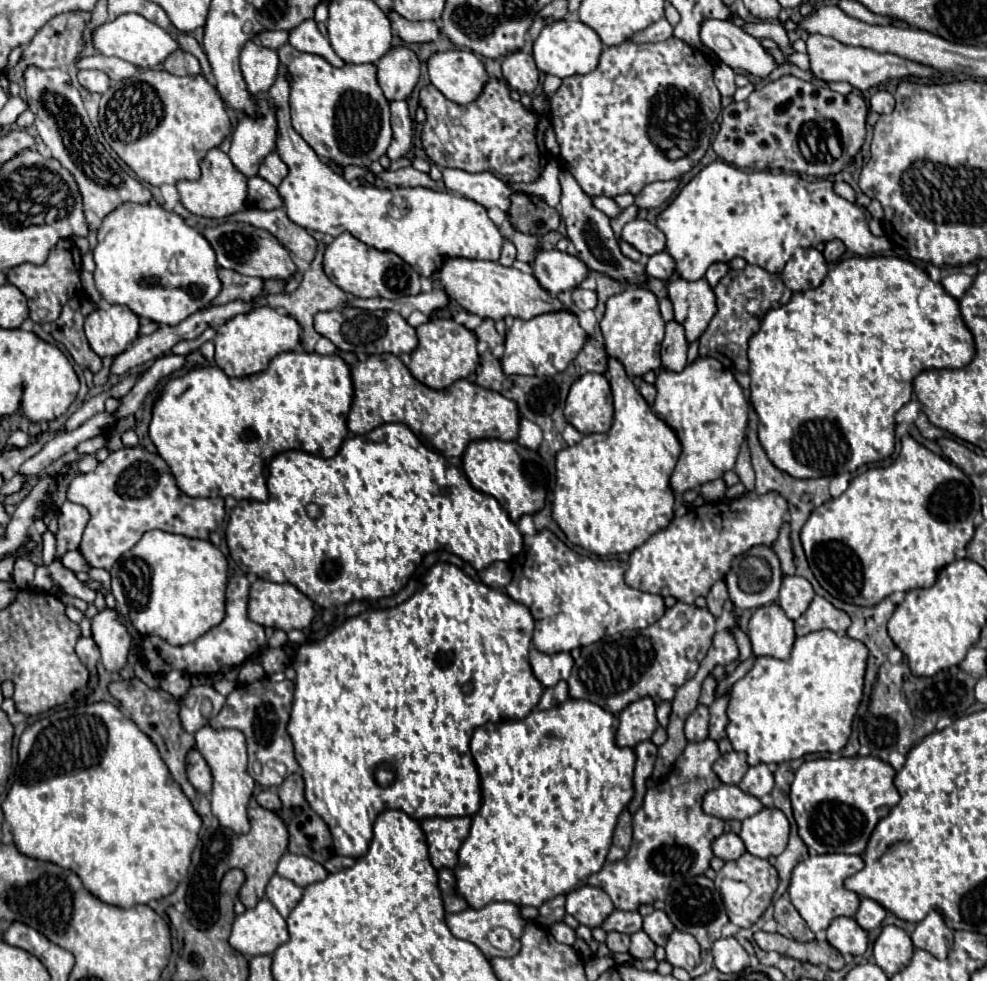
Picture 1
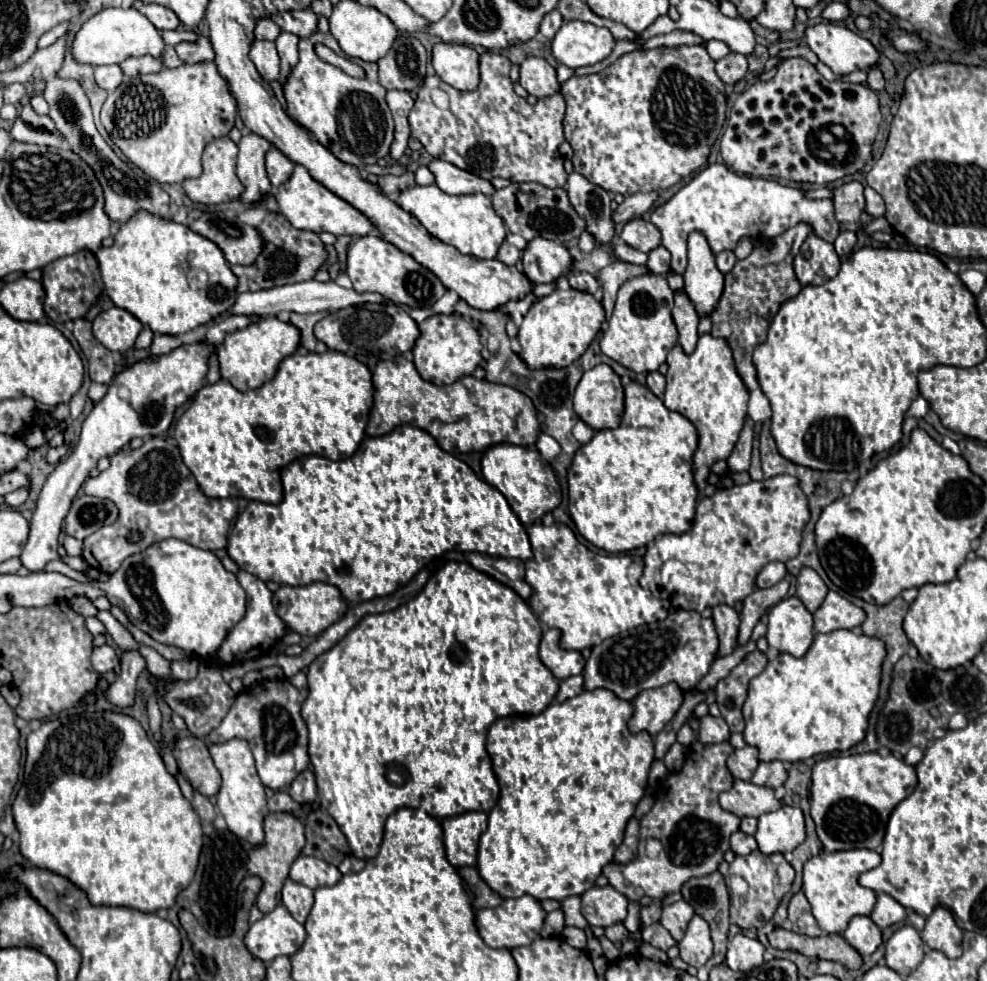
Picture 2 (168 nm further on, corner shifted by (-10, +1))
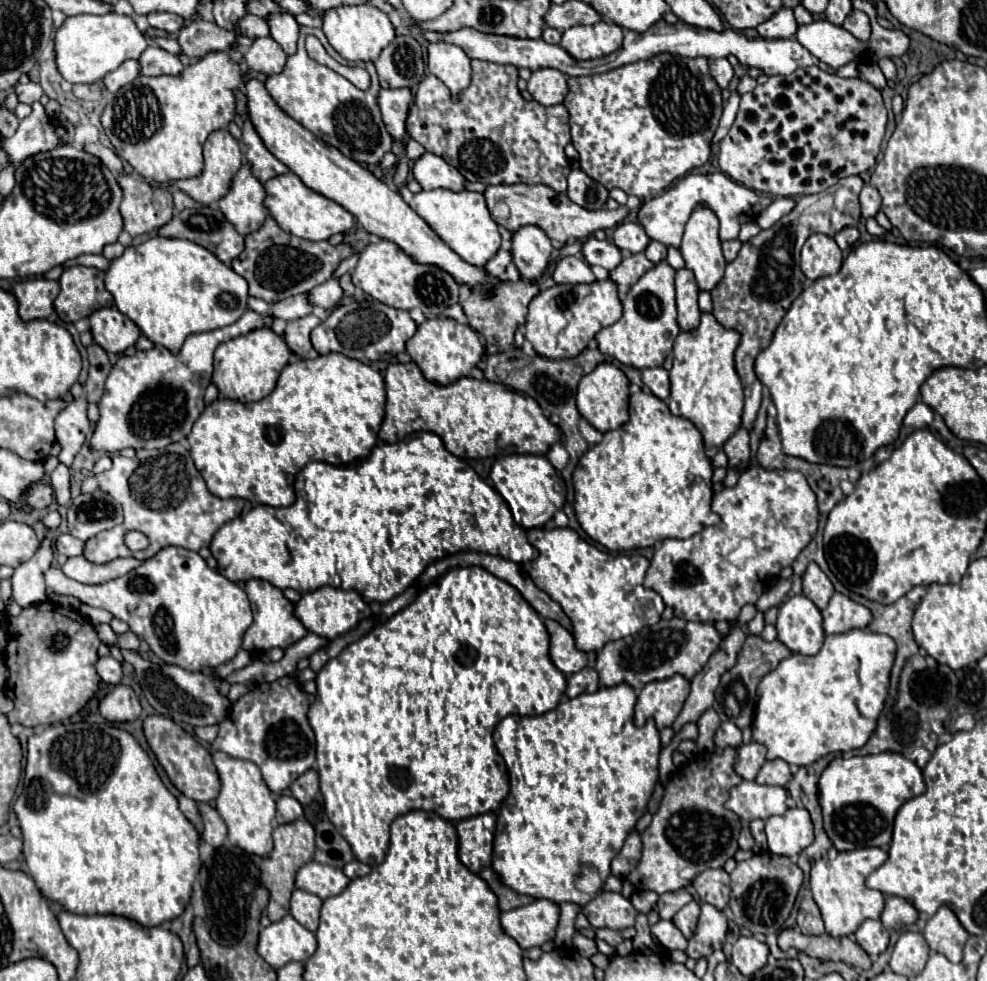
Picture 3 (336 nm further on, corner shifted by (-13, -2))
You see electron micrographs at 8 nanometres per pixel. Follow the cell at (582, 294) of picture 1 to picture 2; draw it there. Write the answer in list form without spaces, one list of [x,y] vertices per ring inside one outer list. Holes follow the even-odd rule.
[[[570,272],[568,274],[568,280],[570,280],[570,286],[574,288],[574,290],[580,290],[580,292],[588,292],[588,294],[596,294],[596,290],[600,288],[600,284],[598,284],[598,280],[592,276],[592,274],[588,274],[588,272]]]

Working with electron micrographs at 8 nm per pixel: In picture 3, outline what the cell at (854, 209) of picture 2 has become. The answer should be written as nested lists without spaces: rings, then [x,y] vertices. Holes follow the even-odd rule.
[[[851,175],[841,179],[837,185],[825,189],[817,195],[803,195],[797,199],[797,205],[791,213],[783,215],[773,227],[761,229],[759,235],[743,243],[739,255],[727,263],[723,279],[711,291],[713,295],[713,315],[725,327],[741,331],[741,343],[735,351],[735,367],[743,381],[745,391],[745,409],[743,409],[743,427],[751,429],[759,405],[761,405],[761,381],[755,375],[755,357],[765,349],[783,315],[795,301],[795,297],[805,289],[807,277],[799,269],[799,251],[811,233],[825,233],[833,237],[843,227],[855,227],[861,219],[859,211],[859,191],[863,179]]]

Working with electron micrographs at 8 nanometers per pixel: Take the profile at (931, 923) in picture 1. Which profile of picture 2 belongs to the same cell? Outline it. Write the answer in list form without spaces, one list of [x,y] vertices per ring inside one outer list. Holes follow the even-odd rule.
[[[944,906],[936,908],[932,916],[926,918],[926,928],[920,932],[920,938],[948,958],[958,958],[962,954],[962,930],[956,926],[952,912]]]

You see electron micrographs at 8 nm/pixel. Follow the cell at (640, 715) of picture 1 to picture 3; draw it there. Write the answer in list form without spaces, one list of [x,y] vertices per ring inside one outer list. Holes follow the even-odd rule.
[[[673,675],[663,681],[647,683],[635,703],[635,725],[643,725],[649,717],[655,719],[657,729],[669,727],[679,715],[689,695],[689,679]]]

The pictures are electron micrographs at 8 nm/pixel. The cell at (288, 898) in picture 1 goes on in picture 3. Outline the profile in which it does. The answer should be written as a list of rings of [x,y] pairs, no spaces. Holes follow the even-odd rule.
[[[295,889],[291,897],[291,915],[311,933],[317,931],[319,927],[319,911],[321,911],[323,901],[317,895],[311,895],[307,891]]]

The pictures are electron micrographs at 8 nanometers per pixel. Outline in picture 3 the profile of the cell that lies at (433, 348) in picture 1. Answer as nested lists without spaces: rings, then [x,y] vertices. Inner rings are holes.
[[[443,317],[443,319],[429,319],[421,323],[415,335],[407,341],[407,353],[419,365],[419,369],[429,381],[439,385],[451,385],[459,377],[471,373],[471,369],[481,361],[485,347],[479,335],[469,325],[461,325],[455,319]]]

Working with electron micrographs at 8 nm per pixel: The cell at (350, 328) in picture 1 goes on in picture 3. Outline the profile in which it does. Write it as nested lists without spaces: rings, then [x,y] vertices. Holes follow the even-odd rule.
[[[367,299],[367,301],[343,303],[337,309],[333,309],[331,315],[319,327],[315,327],[315,331],[311,331],[311,343],[319,355],[337,351],[351,359],[359,359],[363,363],[377,361],[385,355],[385,361],[389,361],[397,353],[405,351],[405,343],[409,337],[413,337],[415,331],[417,325],[407,311],[393,309],[375,299]]]

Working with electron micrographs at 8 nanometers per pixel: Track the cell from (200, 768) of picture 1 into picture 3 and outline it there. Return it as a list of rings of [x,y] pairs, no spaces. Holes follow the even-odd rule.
[[[149,715],[143,721],[143,735],[155,753],[159,765],[165,769],[169,781],[189,799],[197,803],[207,803],[215,799],[219,793],[219,777],[211,759],[211,753],[195,739],[191,737],[183,727],[179,727],[173,719],[163,715]]]

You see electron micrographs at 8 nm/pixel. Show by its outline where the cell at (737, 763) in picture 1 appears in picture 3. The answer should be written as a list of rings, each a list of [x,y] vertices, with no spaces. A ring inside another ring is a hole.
[[[751,741],[749,745],[737,747],[737,757],[735,757],[735,771],[747,781],[753,781],[755,775],[759,773],[761,765],[765,763],[765,745]]]

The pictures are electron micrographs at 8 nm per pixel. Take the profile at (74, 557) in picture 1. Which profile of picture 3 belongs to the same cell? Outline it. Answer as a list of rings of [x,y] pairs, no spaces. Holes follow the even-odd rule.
[[[61,533],[57,539],[55,539],[55,551],[65,555],[65,557],[75,557],[75,555],[83,555],[83,547],[85,543],[81,539],[75,539],[73,535],[69,533]]]

